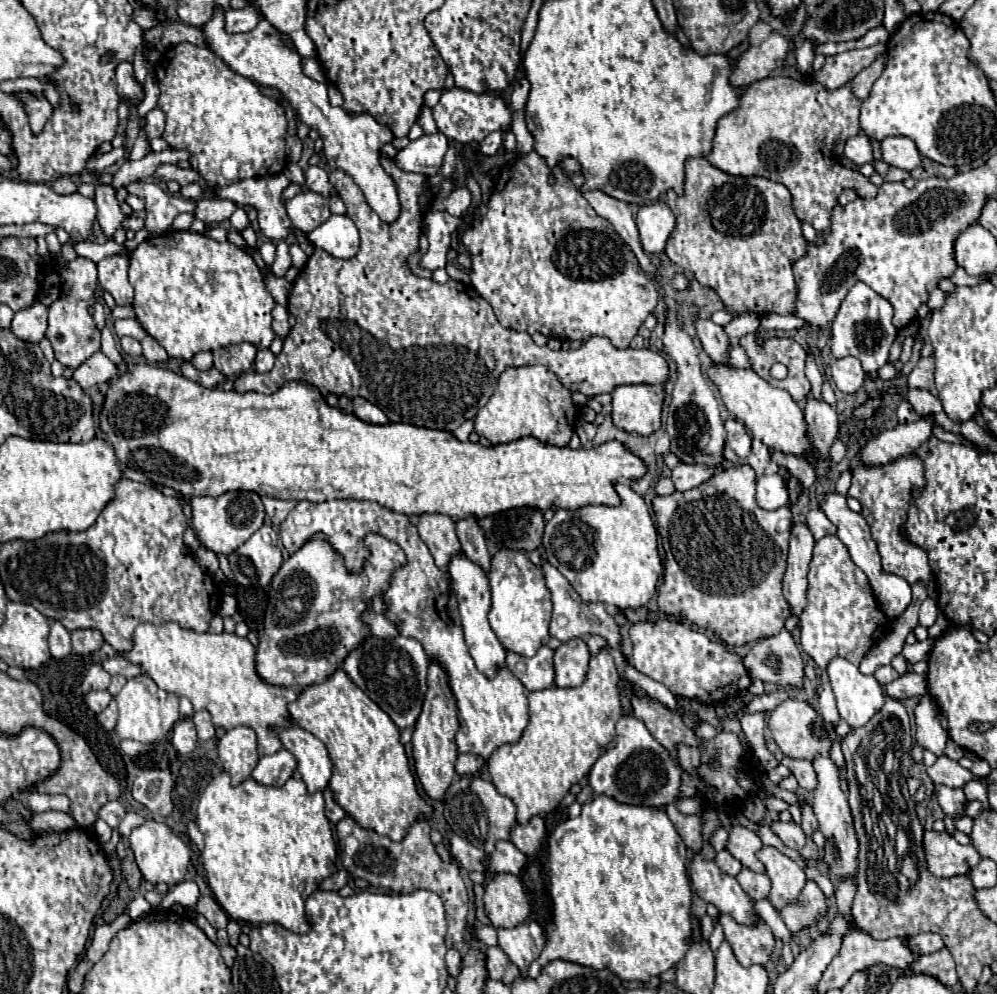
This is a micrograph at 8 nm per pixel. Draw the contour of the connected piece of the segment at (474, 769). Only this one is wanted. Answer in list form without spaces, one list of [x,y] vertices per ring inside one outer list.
[[[459,754],[459,758],[457,758],[457,762],[455,762],[455,770],[457,770],[457,774],[467,774],[467,776],[475,776],[475,774],[479,774],[479,770],[481,770],[481,766],[485,764],[485,760],[481,758],[481,756],[477,756],[477,754]]]

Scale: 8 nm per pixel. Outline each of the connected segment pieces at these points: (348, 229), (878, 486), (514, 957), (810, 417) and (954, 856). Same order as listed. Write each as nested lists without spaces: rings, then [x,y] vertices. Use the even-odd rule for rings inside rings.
[[[333,214],[327,222],[307,232],[313,246],[329,252],[335,258],[353,258],[359,250],[359,232],[349,216]]]
[[[909,454],[885,466],[865,466],[865,464],[855,466],[853,482],[847,492],[847,496],[859,500],[863,506],[861,516],[869,522],[871,538],[879,548],[883,570],[889,574],[897,574],[899,578],[905,578],[909,584],[915,584],[919,580],[929,582],[931,578],[927,550],[913,544],[903,530],[905,518],[909,514],[909,506],[913,502],[913,490],[923,490],[923,488],[925,488],[923,462],[917,454]]]
[[[537,922],[519,924],[515,928],[497,928],[499,948],[507,958],[525,972],[529,964],[541,954],[543,948],[543,928]]]
[[[809,396],[805,404],[805,420],[809,422],[809,430],[817,452],[821,456],[827,456],[829,446],[835,442],[839,432],[839,420],[835,408],[823,400],[815,400],[813,396]]]
[[[927,830],[923,834],[923,846],[929,872],[939,878],[965,874],[971,866],[981,860],[981,856],[971,844],[961,846],[949,832]]]

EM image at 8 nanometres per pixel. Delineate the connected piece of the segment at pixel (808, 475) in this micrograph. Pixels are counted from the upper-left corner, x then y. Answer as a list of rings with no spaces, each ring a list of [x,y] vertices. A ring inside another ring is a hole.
[[[771,452],[771,462],[777,464],[779,468],[789,470],[791,476],[795,476],[797,480],[801,480],[803,492],[807,491],[813,482],[815,482],[815,472],[813,472],[813,464],[807,458],[791,458],[783,452]]]

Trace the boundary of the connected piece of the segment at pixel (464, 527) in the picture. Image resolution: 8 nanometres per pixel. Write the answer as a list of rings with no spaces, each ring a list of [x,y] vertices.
[[[463,518],[461,522],[455,522],[455,530],[457,530],[457,538],[461,542],[461,550],[465,552],[465,556],[477,562],[485,572],[489,572],[491,554],[487,548],[487,538],[481,526],[477,524],[477,518]]]

